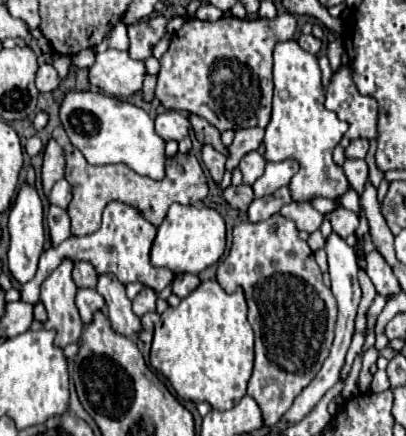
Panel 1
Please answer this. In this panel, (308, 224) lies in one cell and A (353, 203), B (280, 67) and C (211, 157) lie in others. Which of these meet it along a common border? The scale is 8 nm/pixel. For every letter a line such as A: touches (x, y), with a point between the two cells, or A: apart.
A: apart
B: touches (301, 201)
C: apart

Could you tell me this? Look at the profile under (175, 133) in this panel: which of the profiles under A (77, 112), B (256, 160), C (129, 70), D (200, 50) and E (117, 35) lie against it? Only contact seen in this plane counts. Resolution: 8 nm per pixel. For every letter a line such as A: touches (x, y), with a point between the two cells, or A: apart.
A: touches (157, 132)
B: apart
C: apart
D: touches (178, 111)
E: apart

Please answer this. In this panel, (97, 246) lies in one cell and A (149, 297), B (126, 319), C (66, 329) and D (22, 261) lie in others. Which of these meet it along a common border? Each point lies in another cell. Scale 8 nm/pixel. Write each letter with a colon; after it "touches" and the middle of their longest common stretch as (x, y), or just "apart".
A: touches (151, 288)
B: touches (115, 276)
C: touches (51, 272)
D: touches (36, 269)

